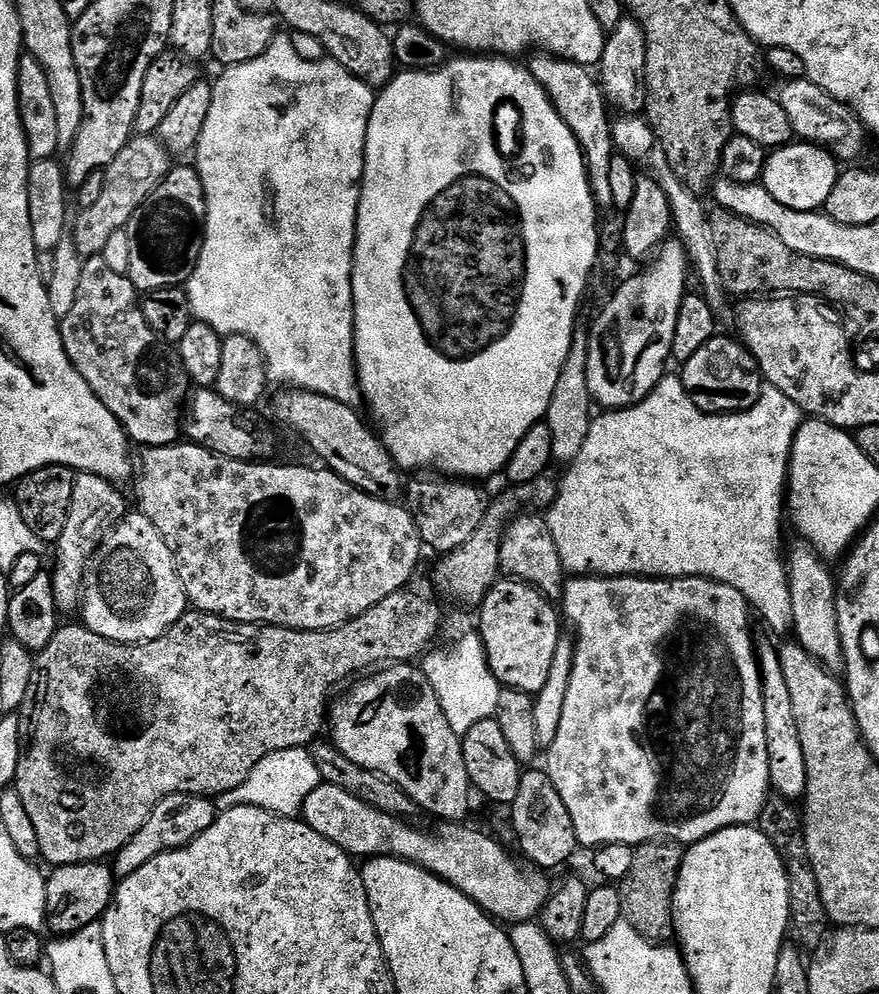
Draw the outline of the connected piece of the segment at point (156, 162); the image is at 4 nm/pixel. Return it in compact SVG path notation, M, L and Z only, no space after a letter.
M133 135L132 141L125 146L122 154L118 154L118 158L114 158L114 162L110 162L108 167L104 169L102 195L98 197L98 202L94 202L94 206L89 208L80 208L78 212L80 217L77 220L75 217L74 223L71 225L70 238L74 242L74 246L81 258L102 256L103 251L106 250L106 242L113 237L114 232L120 229L127 229L130 218L134 218L134 210L138 210L138 206L142 206L142 202L146 202L149 194L166 178L170 167L168 159L170 159L168 149L155 135Z

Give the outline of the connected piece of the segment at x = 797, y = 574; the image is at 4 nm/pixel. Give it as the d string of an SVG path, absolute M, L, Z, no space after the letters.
M799 543L794 545L789 552L787 549L786 552L788 585L794 606L792 632L795 641L801 644L825 668L829 670L843 669L844 651L840 635L840 609L836 606L837 577L828 569L831 567L826 563L824 557L811 544Z

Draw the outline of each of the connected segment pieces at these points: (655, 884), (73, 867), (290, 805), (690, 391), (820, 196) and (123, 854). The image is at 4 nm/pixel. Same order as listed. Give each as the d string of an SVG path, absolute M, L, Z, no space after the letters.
M653 842L641 844L634 854L634 866L630 866L630 874L619 881L622 894L622 914L642 938L653 942L664 942L673 935L672 899L678 882L680 867L684 861L681 845L671 842Z
M93 862L91 864L61 864L59 866L53 867L51 869L52 873L47 873L46 879L48 881L48 889L46 890L46 914L48 915L46 921L47 931L52 931L56 933L57 937L62 936L73 936L78 930L82 930L86 926L90 926L91 924L97 923L103 917L105 910L108 909L109 904L112 903L112 897L114 895L114 872L111 867L107 863L104 862Z
M291 748L262 758L262 762L258 762L258 766L250 770L250 778L246 778L242 786L222 794L218 798L218 804L221 809L254 806L274 812L277 816L295 817L303 809L306 798L314 794L321 782L311 751L308 748Z
M713 336L706 346L702 346L702 350L694 353L694 358L683 361L681 368L684 369L679 369L678 375L690 402L694 402L694 406L703 412L747 412L756 405L760 392L766 387L758 362L739 339L729 336Z
M793 142L775 149L769 155L762 183L774 199L782 202L782 206L790 206L790 210L799 212L814 212L823 209L826 198L830 198L837 175L838 161L831 152L817 144Z
M174 794L166 798L150 814L146 826L130 838L130 842L114 857L114 872L123 878L134 874L134 870L142 870L150 858L158 858L163 852L173 852L176 848L184 848L191 840L198 838L215 822L218 808L207 796L191 796L190 794Z

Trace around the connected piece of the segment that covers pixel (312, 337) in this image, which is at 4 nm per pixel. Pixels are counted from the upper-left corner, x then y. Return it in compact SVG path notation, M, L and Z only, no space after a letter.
M277 35L276 40L258 58L250 62L225 67L224 72L212 84L214 102L210 102L210 115L194 149L194 167L202 178L206 194L206 222L204 241L198 266L189 278L186 291L197 321L212 327L221 337L249 336L262 350L268 367L268 379L276 380L288 390L313 392L332 398L343 404L359 405L362 400L360 378L356 374L356 315L352 301L352 259L356 249L356 219L360 205L360 185L364 183L364 147L366 130L370 122L372 107L377 93L366 82L362 82L338 61L323 58L307 61L295 53L292 37Z

